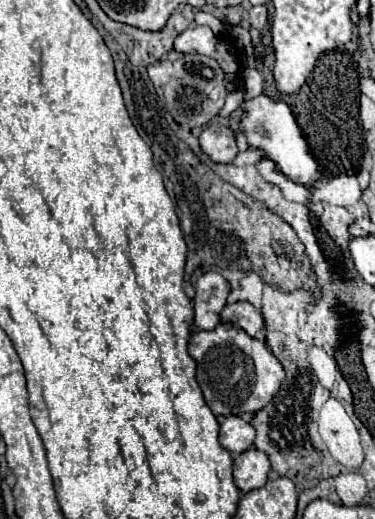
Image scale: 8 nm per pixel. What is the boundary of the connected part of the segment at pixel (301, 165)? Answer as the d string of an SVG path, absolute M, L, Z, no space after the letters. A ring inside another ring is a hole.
M261 95L261 97L255 97L255 99L243 103L241 109L231 113L231 129L233 131L243 129L251 147L261 147L265 151L265 155L269 159L273 159L289 179L293 179L301 185L321 179L319 165L315 165L315 159L307 153L307 143L303 141L303 135L299 133L299 125L295 125L295 117L287 103L273 101L267 95ZM241 109L245 109L247 113L243 117L243 123L237 125L237 117L239 117Z

